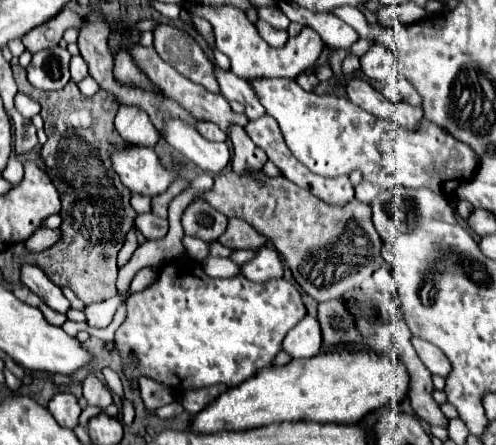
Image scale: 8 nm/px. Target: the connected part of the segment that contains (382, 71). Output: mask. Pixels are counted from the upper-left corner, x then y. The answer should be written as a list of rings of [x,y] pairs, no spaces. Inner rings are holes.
[[[372,44],[370,50],[360,58],[360,66],[368,78],[384,80],[394,68],[394,54],[380,44]]]

